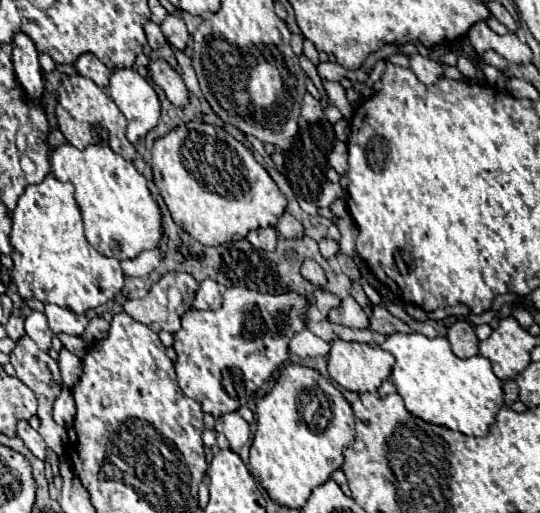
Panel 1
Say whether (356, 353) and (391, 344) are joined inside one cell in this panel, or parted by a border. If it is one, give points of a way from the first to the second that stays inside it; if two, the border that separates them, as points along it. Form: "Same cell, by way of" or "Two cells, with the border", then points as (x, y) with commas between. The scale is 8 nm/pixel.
Two cells, with the border (330, 343), (333, 340), (341, 339), (345, 340), (345, 342), (369, 344), (369, 346), (386, 350), (395, 358), (395, 364), (393, 364), (389, 379)

